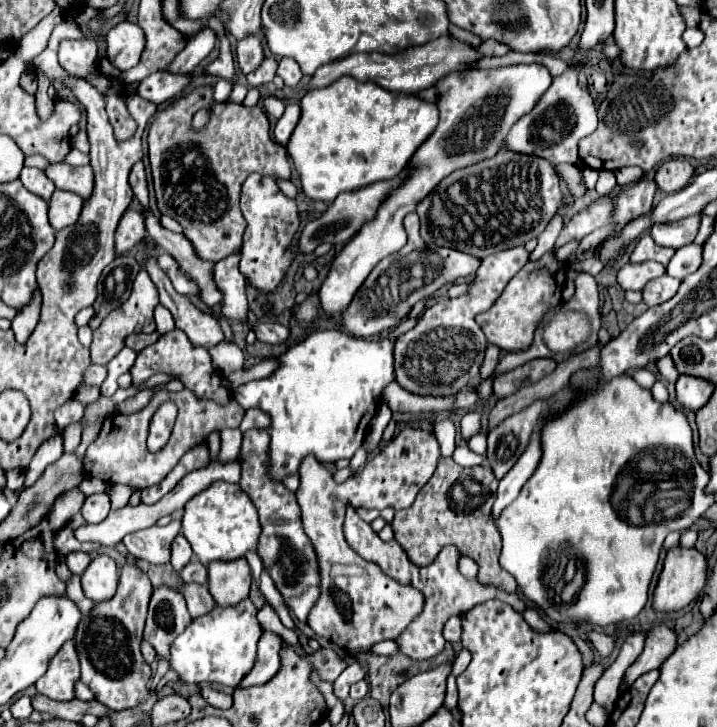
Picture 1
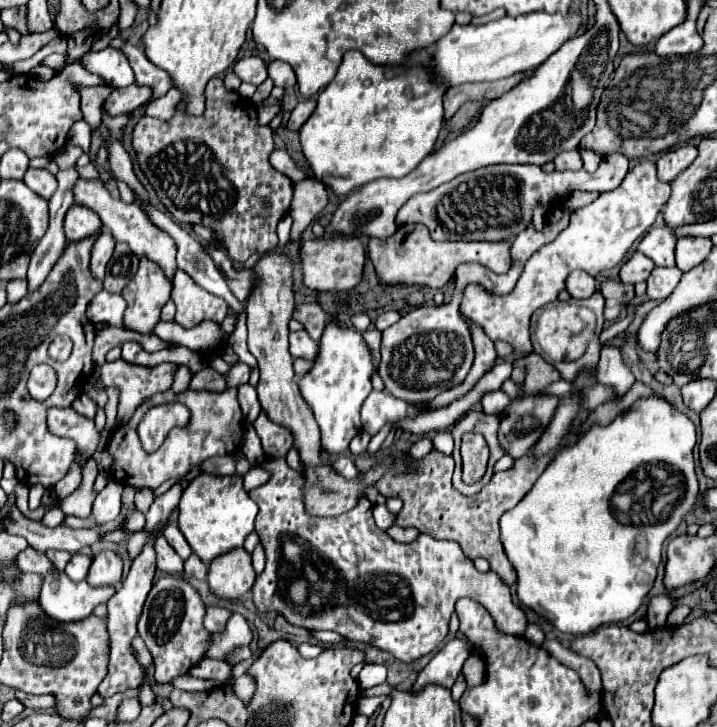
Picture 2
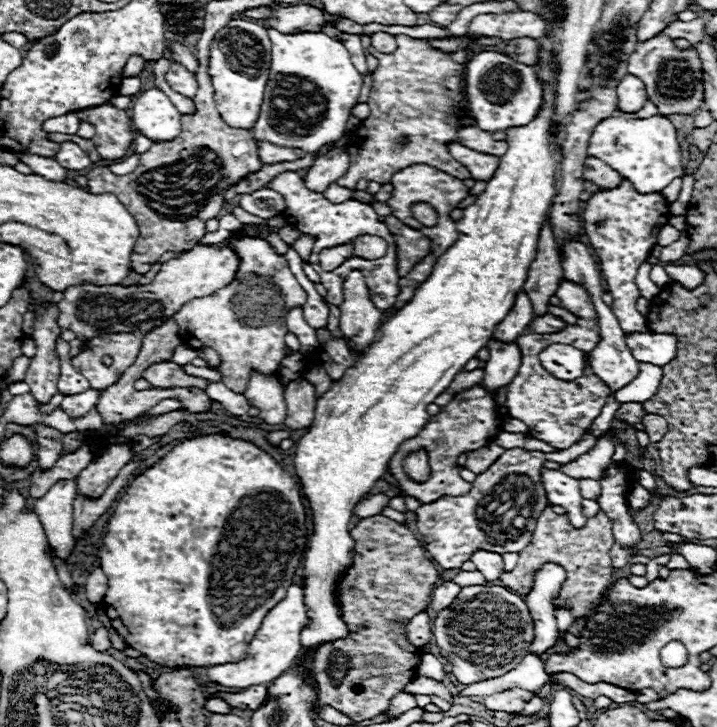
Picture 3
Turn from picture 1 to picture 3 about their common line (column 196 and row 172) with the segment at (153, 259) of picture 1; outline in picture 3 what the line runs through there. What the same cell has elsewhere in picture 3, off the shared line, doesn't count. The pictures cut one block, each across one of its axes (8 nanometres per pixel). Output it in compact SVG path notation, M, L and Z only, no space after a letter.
M332 148L324 156L318 156L314 164L308 168L304 178L306 188L314 192L324 192L332 182L336 182L342 174L346 174L350 166L350 158L344 148Z

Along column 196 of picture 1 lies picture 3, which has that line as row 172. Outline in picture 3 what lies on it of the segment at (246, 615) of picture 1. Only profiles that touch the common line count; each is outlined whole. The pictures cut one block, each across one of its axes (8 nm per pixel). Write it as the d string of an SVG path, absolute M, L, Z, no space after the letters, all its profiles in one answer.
M622 116L604 118L592 132L588 156L600 158L618 174L632 182L634 190L652 194L664 190L674 178L684 176L682 150L678 144L674 124L664 116L650 116L642 120L626 120Z

